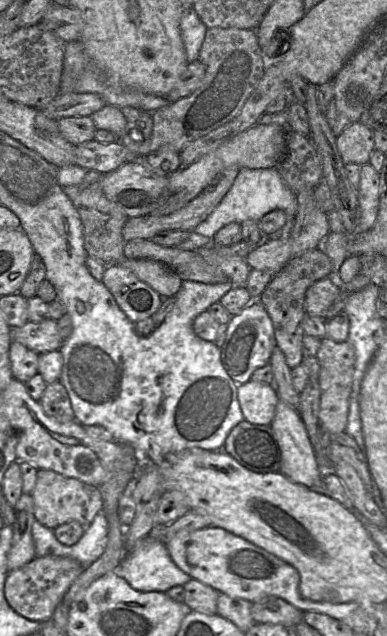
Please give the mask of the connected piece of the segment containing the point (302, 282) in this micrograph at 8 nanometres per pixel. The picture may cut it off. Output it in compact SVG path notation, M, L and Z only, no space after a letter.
M322 245L292 257L284 268L273 276L259 300L266 309L273 325L275 346L284 354L290 369L301 364L302 338L304 336L301 322L305 316L305 294L307 289L323 278L328 277L333 270L332 261L322 251Z

